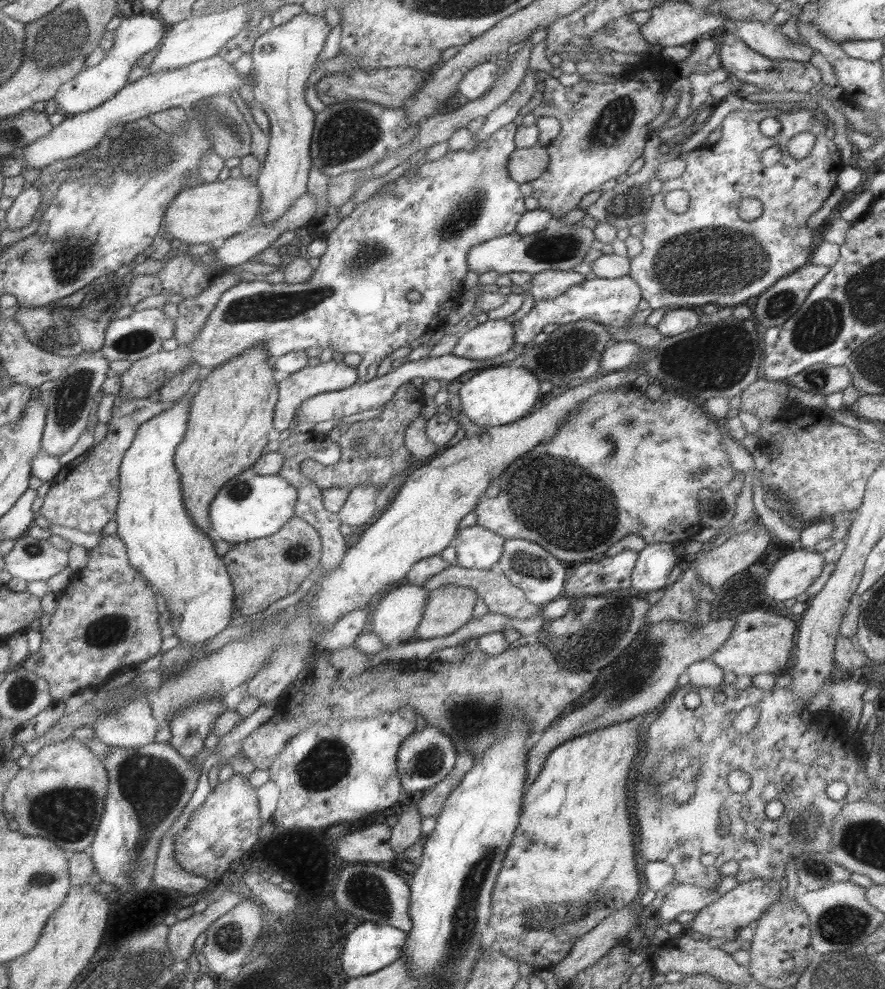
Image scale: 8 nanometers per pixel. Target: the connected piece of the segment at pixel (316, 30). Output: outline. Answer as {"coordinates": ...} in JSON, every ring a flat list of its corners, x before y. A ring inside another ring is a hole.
{"coordinates":[[303,11,289,22,266,30,254,40,252,57,253,98,269,120,269,147,260,166,256,186,261,194,258,220,255,224,271,223,280,218,295,200,306,192,310,172,310,141,315,113,304,98,305,82,314,71,317,56,330,30,324,14]]}

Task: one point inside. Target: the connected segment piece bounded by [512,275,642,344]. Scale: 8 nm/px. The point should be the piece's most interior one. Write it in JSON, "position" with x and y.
{"position":[611,302]}

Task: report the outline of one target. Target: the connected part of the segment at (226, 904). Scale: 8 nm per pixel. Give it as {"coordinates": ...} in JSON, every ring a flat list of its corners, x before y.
{"coordinates":[[227,891,222,893,221,898,207,904,206,908,199,913,193,913,186,919,178,920,170,925,167,933,167,948,171,954,171,961,187,960,193,951,195,938,204,932,216,918,231,910,239,903,239,894]]}

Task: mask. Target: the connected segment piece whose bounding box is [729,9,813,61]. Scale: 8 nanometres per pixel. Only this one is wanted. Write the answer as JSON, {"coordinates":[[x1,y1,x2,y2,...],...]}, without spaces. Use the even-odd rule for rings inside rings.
{"coordinates":[[777,9,771,19,741,21,731,25,729,33,763,57,808,61,813,49,805,43,792,43,779,29,789,17,788,11]]}

